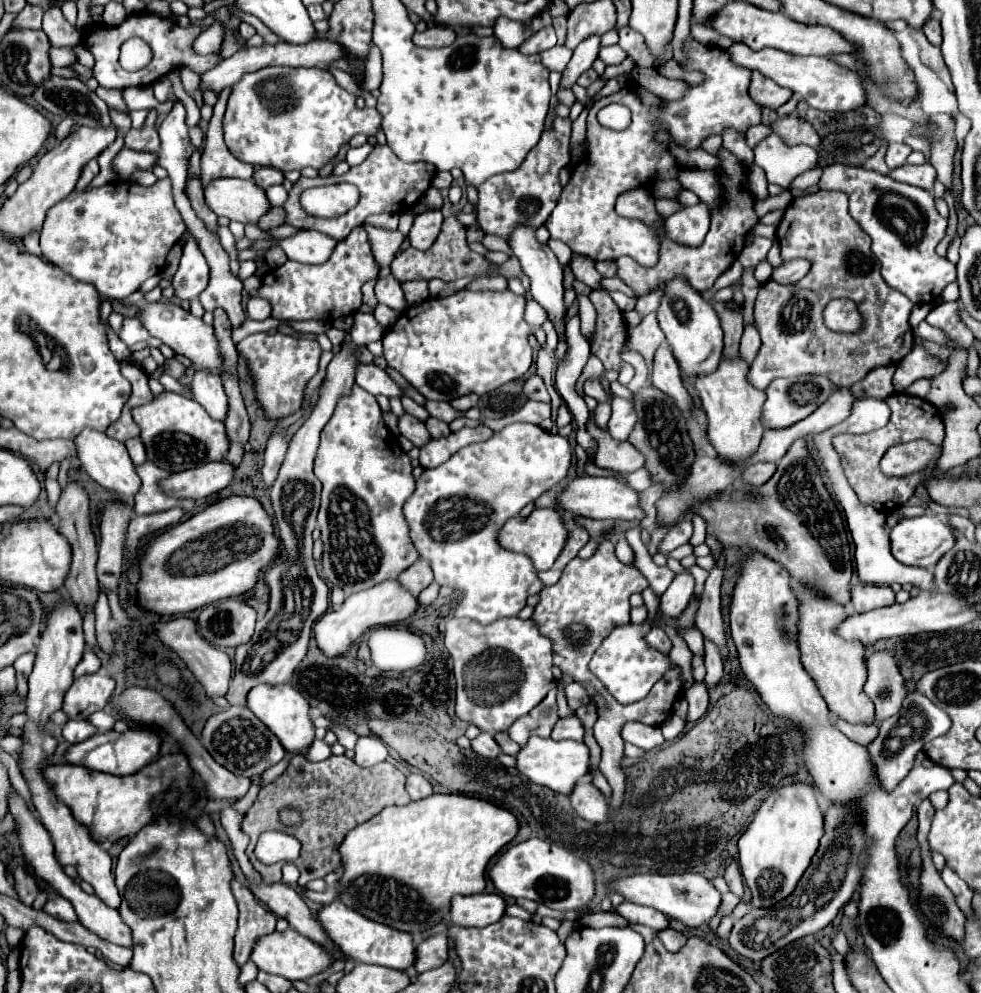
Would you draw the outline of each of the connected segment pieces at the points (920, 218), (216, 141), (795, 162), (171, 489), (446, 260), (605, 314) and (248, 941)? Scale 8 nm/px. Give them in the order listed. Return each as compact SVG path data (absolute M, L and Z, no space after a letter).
M831 164L823 168L817 186L823 190L843 190L849 196L849 212L871 236L871 250L881 262L883 280L905 294L913 304L933 302L949 282L955 282L955 264L935 252L937 244L945 238L947 218L939 216L935 210L931 192L847 164Z
M225 88L219 94L219 100L213 108L213 118L209 122L209 130L205 136L203 156L201 156L201 182L207 184L209 180L221 178L221 176L233 176L233 178L251 178L255 166L237 160L225 140L223 140L223 114L229 98L229 88Z
M772 133L759 142L755 148L755 164L767 172L767 180L789 190L791 182L817 166L817 150L811 146L787 146L781 138Z
M209 462L201 468L177 472L161 482L163 490L177 498L205 498L227 488L235 476L235 466L229 462Z
M455 216L445 218L441 234L437 236L435 244L421 252L415 248L407 248L403 252L399 252L395 256L395 260L391 262L391 274L399 280L399 282L407 282L407 280L431 280L431 278L441 278L445 282L457 280L457 278L475 278L475 276L497 276L493 272L493 266L485 256L473 252L465 240L465 226L457 222Z
M593 290L589 294L591 304L597 310L595 332L591 338L591 354L597 356L607 370L621 370L621 348L627 342L627 324L623 312L611 300L607 290Z
M231 880L231 890L239 904L239 928L235 934L233 958L241 966L249 960L255 942L275 930L277 917L263 908L257 898L245 886L241 886L239 880Z

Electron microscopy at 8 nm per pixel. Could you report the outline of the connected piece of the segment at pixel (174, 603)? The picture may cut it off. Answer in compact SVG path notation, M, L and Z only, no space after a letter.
M251 496L223 498L207 506L205 510L197 512L189 520L169 528L149 544L141 560L141 580L137 584L139 604L145 610L157 612L161 616L177 616L177 614L203 608L205 604L223 598L241 596L259 582L259 574L269 564L273 564L277 556L279 556L279 538L275 536L273 522L269 514L263 510L261 502Z

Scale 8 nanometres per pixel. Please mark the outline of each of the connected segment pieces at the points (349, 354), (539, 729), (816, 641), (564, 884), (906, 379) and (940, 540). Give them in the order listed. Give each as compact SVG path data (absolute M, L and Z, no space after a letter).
M355 344L343 346L343 350L333 356L331 364L327 366L327 374L321 384L317 404L313 406L303 426L293 434L289 456L285 458L285 464L281 464L277 480L271 486L271 504L275 510L273 518L275 518L275 526L279 530L279 538L285 548L287 560L277 560L265 572L265 580L271 590L271 600L269 600L269 610L263 620L271 624L257 624L253 638L247 644L237 646L235 674L233 674L229 692L225 694L225 700L229 704L243 706L249 690L259 684L279 686L279 684L289 682L293 670L307 654L313 624L325 614L329 606L329 588L319 578L315 570L315 560L311 554L313 550L311 532L315 528L319 502L321 502L321 482L313 474L313 460L315 460L315 452L319 446L319 434L323 426L329 422L339 398L349 396L355 384L353 372L359 364L359 360L355 358L355 348L357 348Z
M551 690L545 700L541 704L537 704L537 708L533 708L533 712L529 712L529 716L517 720L517 724L513 724L513 728L509 728L509 738L515 740L519 746L527 744L527 738L531 734L537 736L549 736L553 724L559 720L557 716L557 690Z
M793 584L793 594L799 604L797 642L801 652L801 664L807 670L807 674L815 680L829 710L851 724L875 724L873 702L863 692L863 684L867 680L865 648L861 646L859 640L847 642L837 634L839 624L849 616L847 608L829 600L823 592L813 588L811 584Z
M529 838L507 848L493 864L489 876L503 896L529 898L561 912L585 908L595 896L593 868L575 856L569 848L541 838Z
M915 344L911 352L896 365L893 376L895 392L907 392L907 388L919 378L935 378L945 370L947 362L933 358L922 346Z
M937 516L905 518L891 528L893 556L907 566L933 568L955 544L953 530Z

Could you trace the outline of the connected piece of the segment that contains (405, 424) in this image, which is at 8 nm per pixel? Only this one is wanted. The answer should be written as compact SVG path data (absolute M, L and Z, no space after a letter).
M403 414L403 416L399 418L397 428L399 428L401 436L409 438L417 448L421 448L421 446L431 438L429 432L427 432L427 428L425 428L425 424L423 424L421 420L409 416L409 414Z

